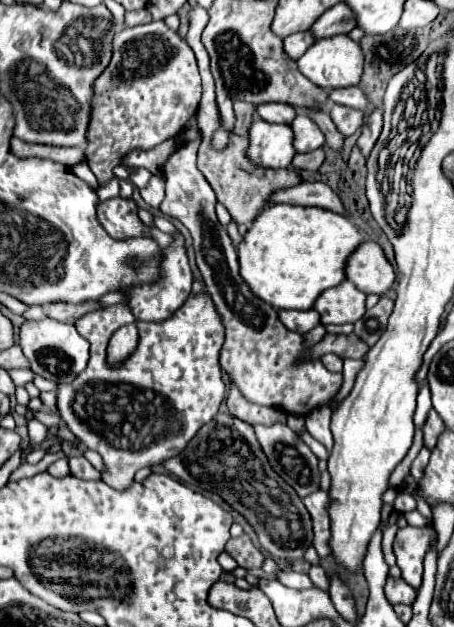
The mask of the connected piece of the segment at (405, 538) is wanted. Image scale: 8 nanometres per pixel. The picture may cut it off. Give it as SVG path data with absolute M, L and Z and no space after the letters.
M400 528L394 538L394 556L398 568L402 570L402 578L412 586L420 588L422 584L422 560L430 548L430 542L436 538L436 530L432 528Z

